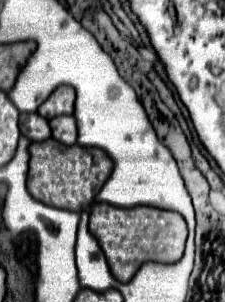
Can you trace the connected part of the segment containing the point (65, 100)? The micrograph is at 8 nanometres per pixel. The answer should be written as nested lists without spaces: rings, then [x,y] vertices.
[[[58,86],[50,98],[38,108],[38,114],[44,116],[46,120],[62,116],[62,114],[72,114],[74,112],[74,98],[76,92],[70,86]]]

